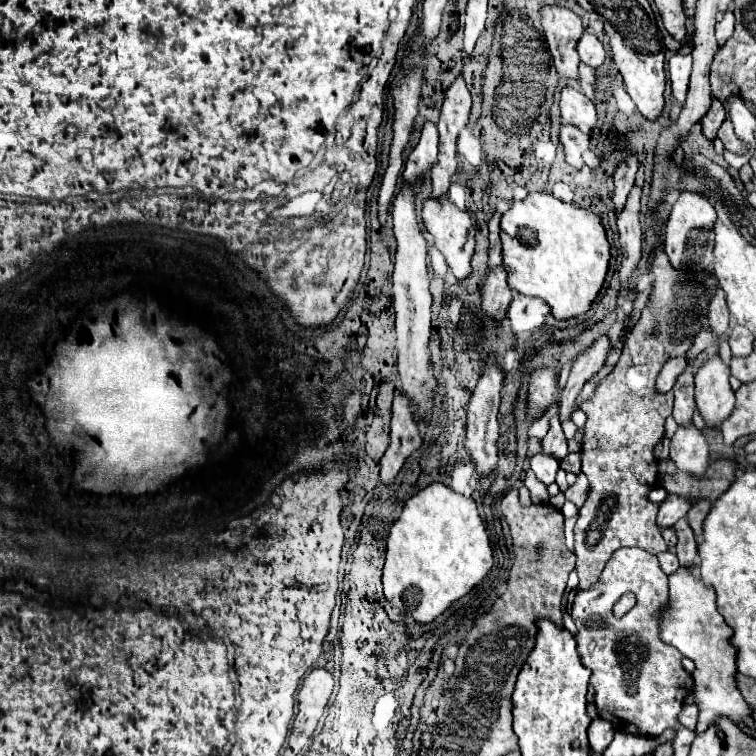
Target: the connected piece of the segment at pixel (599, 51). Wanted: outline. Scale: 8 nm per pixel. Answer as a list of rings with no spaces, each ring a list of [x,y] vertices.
[[[585,32],[583,38],[579,40],[577,52],[579,52],[579,56],[581,56],[581,62],[585,62],[585,64],[591,66],[591,68],[599,68],[599,66],[605,62],[605,58],[607,58],[605,48],[603,48],[603,44],[599,42],[599,38],[593,36],[593,34],[587,34],[587,32]]]

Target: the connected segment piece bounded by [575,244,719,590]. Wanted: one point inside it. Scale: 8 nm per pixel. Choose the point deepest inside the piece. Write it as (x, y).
(625, 417)

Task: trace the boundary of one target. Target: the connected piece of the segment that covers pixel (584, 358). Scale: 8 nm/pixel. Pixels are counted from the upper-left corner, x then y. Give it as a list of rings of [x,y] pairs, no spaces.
[[[605,334],[591,348],[587,348],[581,356],[577,356],[577,360],[573,362],[569,380],[559,400],[559,420],[567,438],[573,438],[577,432],[577,426],[571,420],[571,414],[577,410],[575,400],[581,394],[581,388],[585,386],[585,382],[603,368],[609,350],[611,350],[611,344],[609,344],[609,336]]]

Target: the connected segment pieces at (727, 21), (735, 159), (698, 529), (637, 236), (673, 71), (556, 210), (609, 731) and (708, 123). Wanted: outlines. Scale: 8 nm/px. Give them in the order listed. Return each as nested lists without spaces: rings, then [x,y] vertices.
[[[727,10],[725,16],[723,16],[723,20],[717,24],[717,42],[719,42],[721,46],[731,38],[733,26],[735,26],[735,16],[733,16],[731,10]]]
[[[725,150],[725,154],[723,154],[723,158],[725,158],[725,162],[731,166],[731,168],[741,168],[743,164],[747,164],[749,162],[749,158],[753,156],[753,152],[749,150],[745,156],[737,156],[737,154],[727,154],[727,150]]]
[[[703,500],[703,502],[697,502],[697,504],[687,512],[689,526],[693,528],[693,532],[695,532],[697,538],[701,538],[701,534],[703,534],[703,520],[707,518],[709,510],[711,510],[711,502]]]
[[[633,186],[625,208],[621,210],[619,218],[617,218],[617,228],[619,228],[619,242],[621,242],[621,252],[623,252],[623,260],[621,260],[621,282],[623,286],[629,284],[631,274],[637,268],[637,262],[641,258],[641,244],[643,244],[643,228],[641,228],[641,188]]]
[[[675,54],[669,60],[669,80],[671,80],[671,92],[679,102],[685,102],[689,74],[691,74],[691,56]]]
[[[531,192],[525,200],[513,202],[513,206],[501,216],[501,242],[503,242],[503,266],[507,266],[509,284],[513,290],[545,300],[551,306],[551,314],[557,320],[579,318],[589,312],[591,304],[599,296],[605,276],[609,272],[611,246],[605,234],[601,216],[563,202],[547,192]]]
[[[595,718],[589,726],[589,744],[593,748],[593,752],[603,752],[611,740],[615,736],[615,728],[611,722],[603,720],[603,718]]]
[[[713,98],[713,104],[711,104],[709,112],[707,112],[707,114],[703,116],[703,120],[701,120],[703,134],[707,134],[709,140],[715,140],[717,130],[719,130],[719,126],[723,124],[723,120],[725,120],[725,108],[723,108],[723,104],[721,104],[717,98]]]

